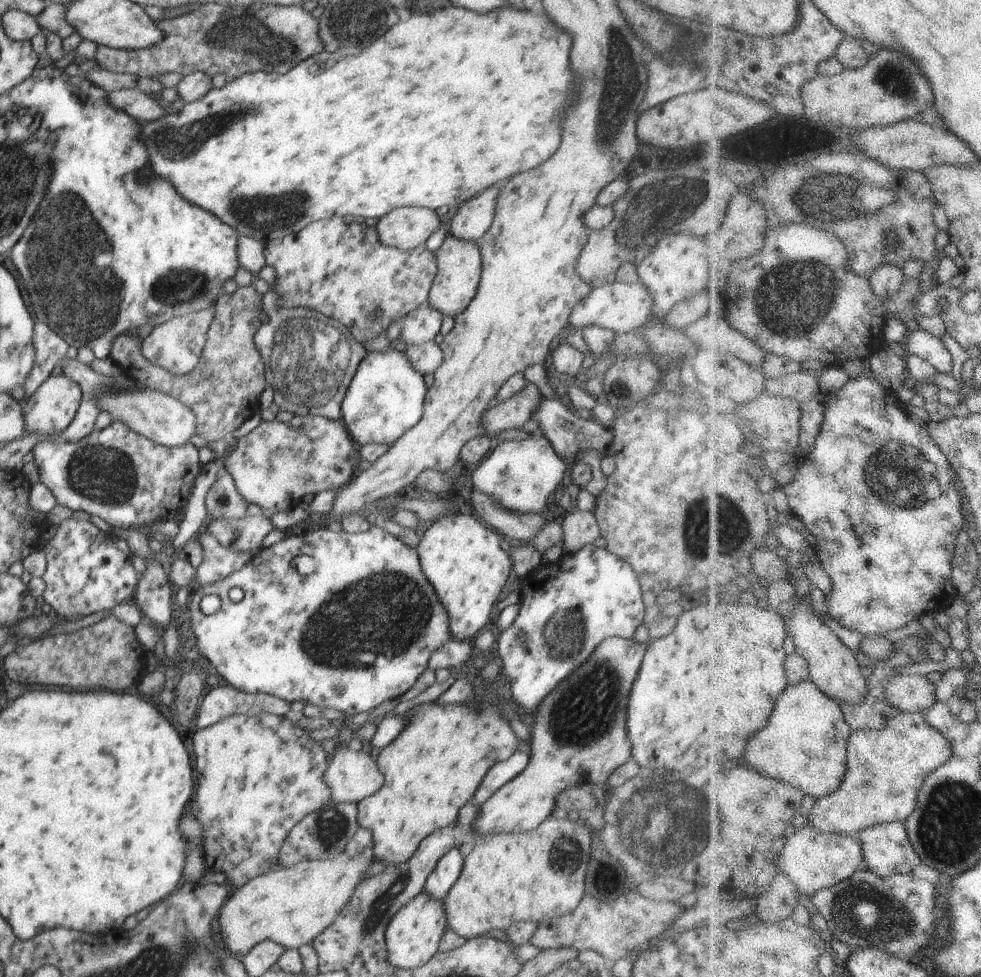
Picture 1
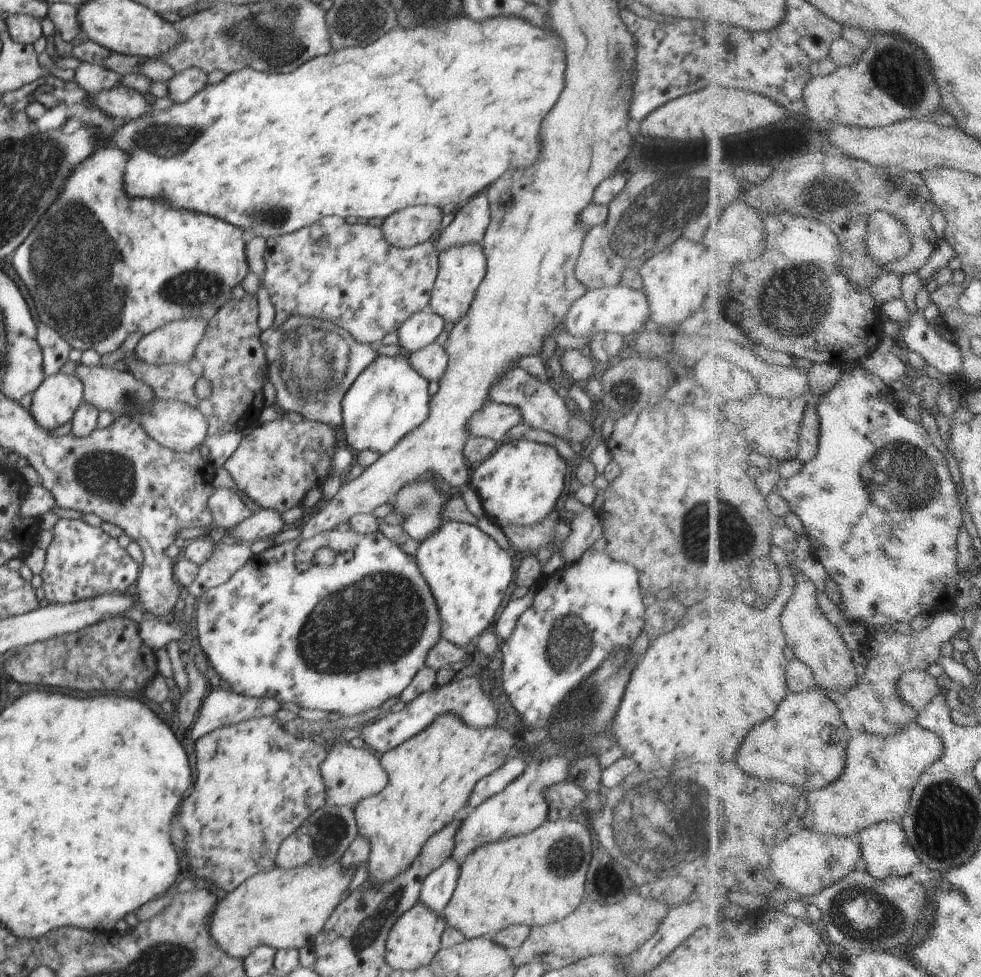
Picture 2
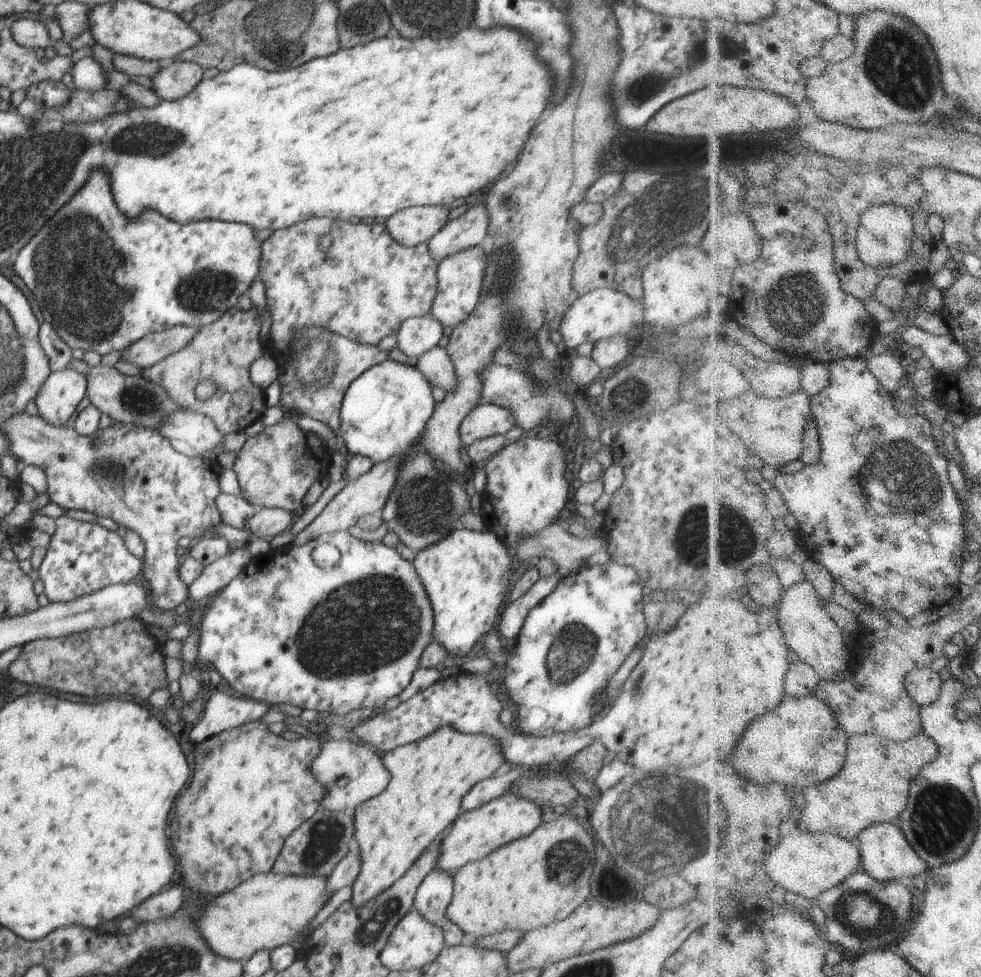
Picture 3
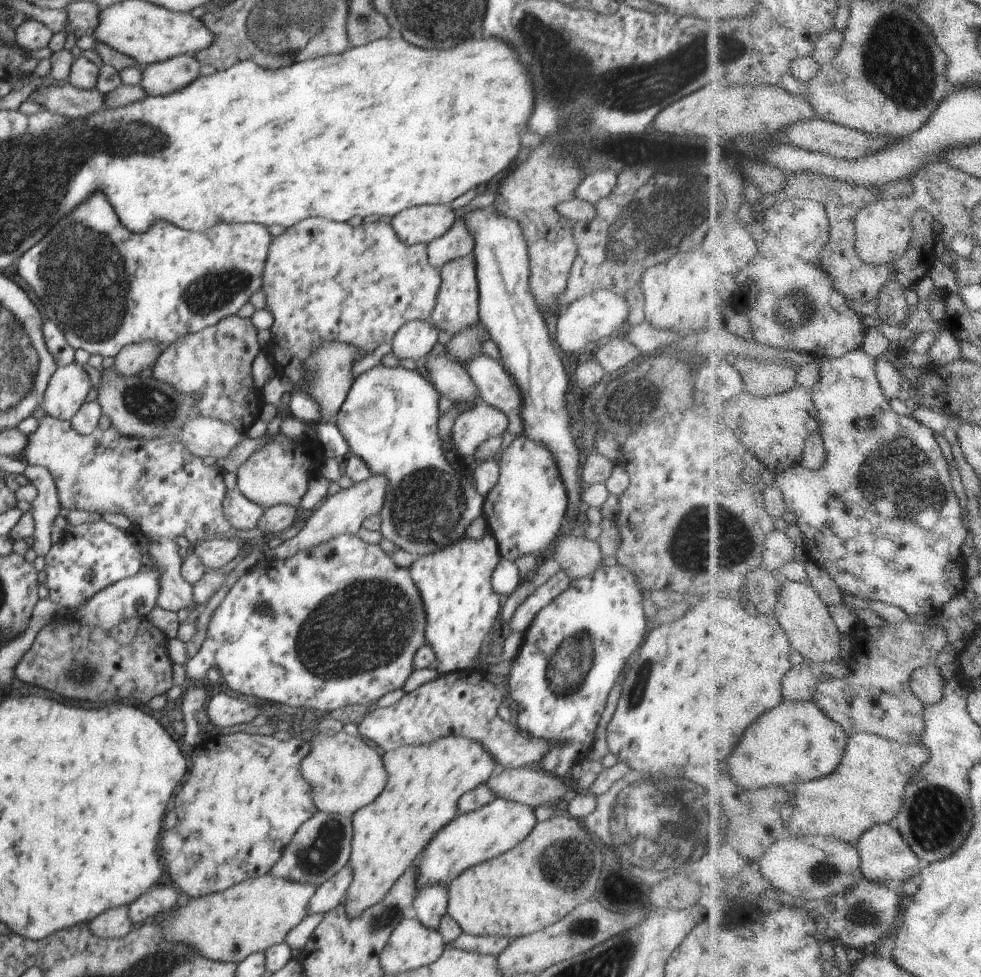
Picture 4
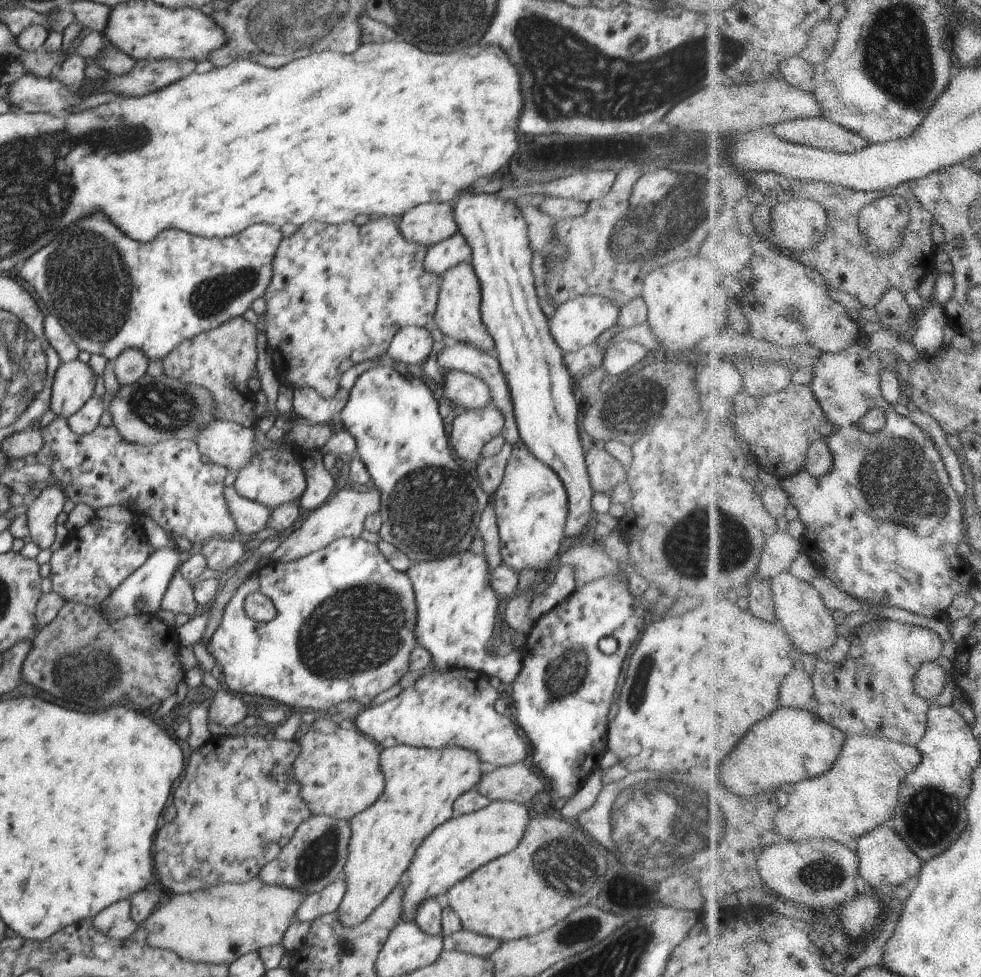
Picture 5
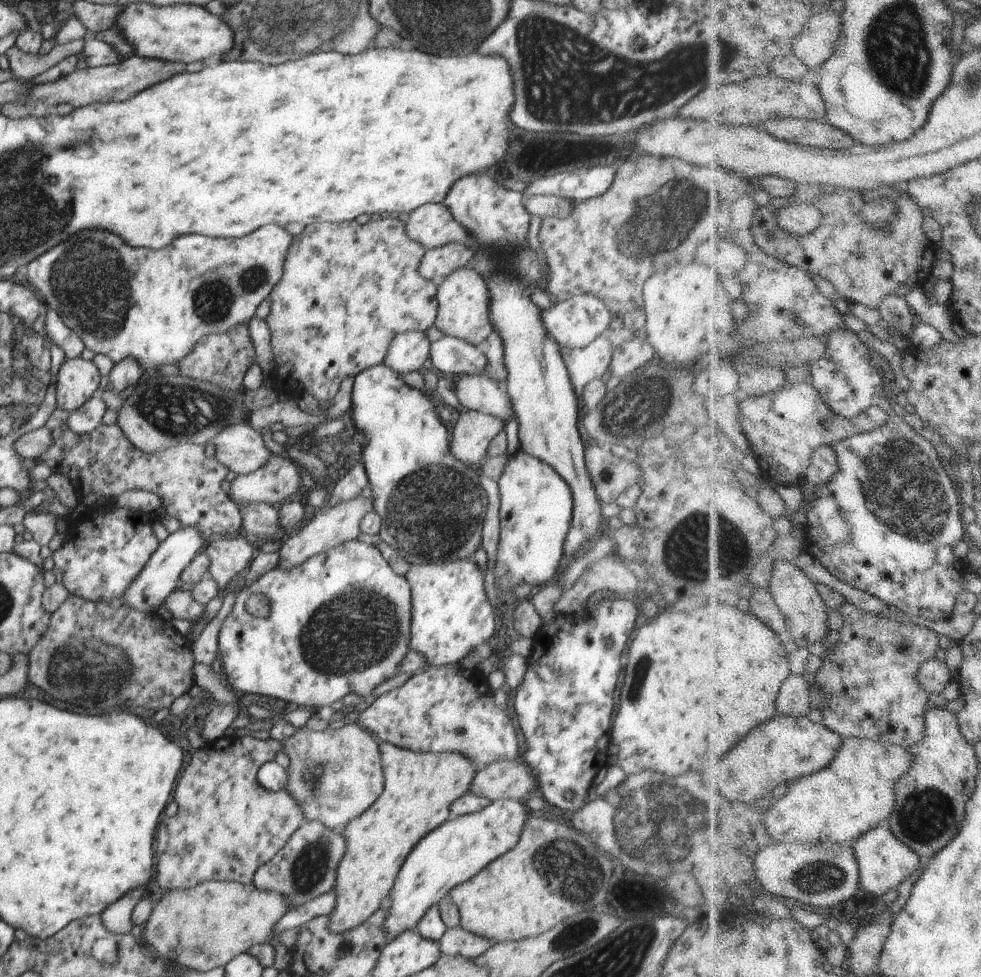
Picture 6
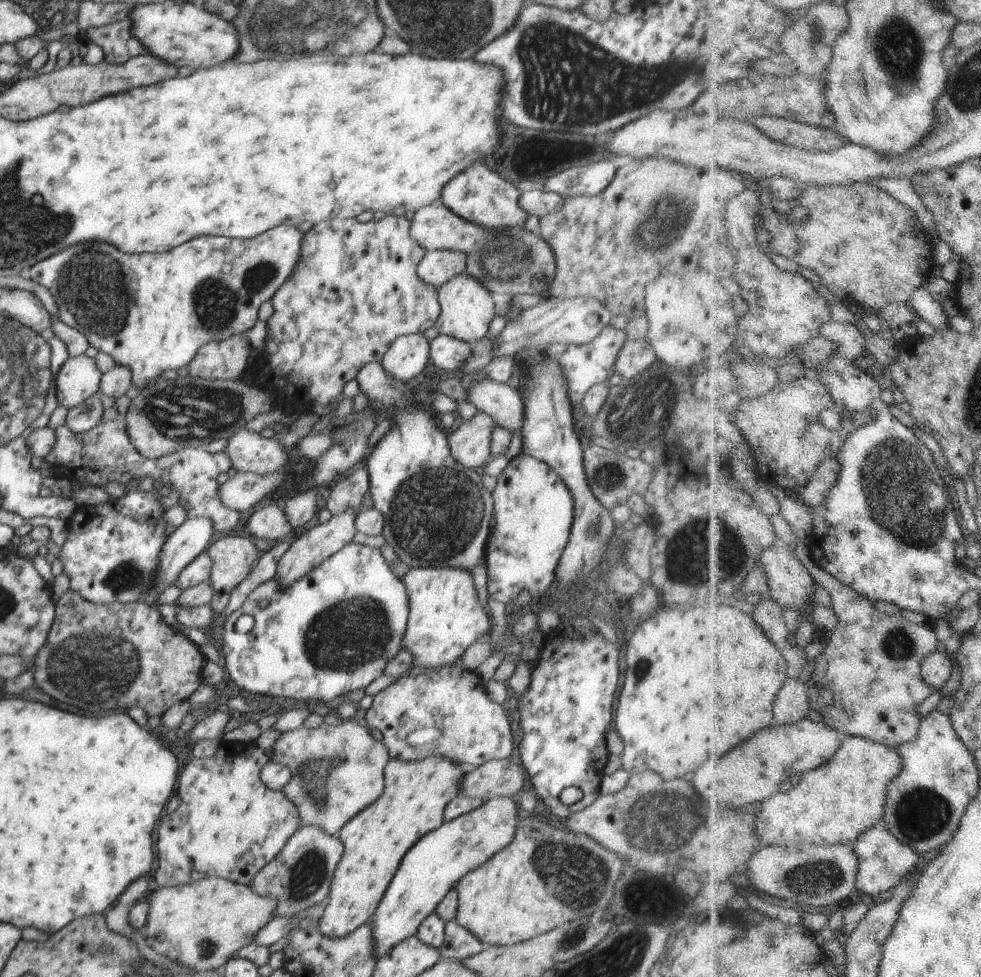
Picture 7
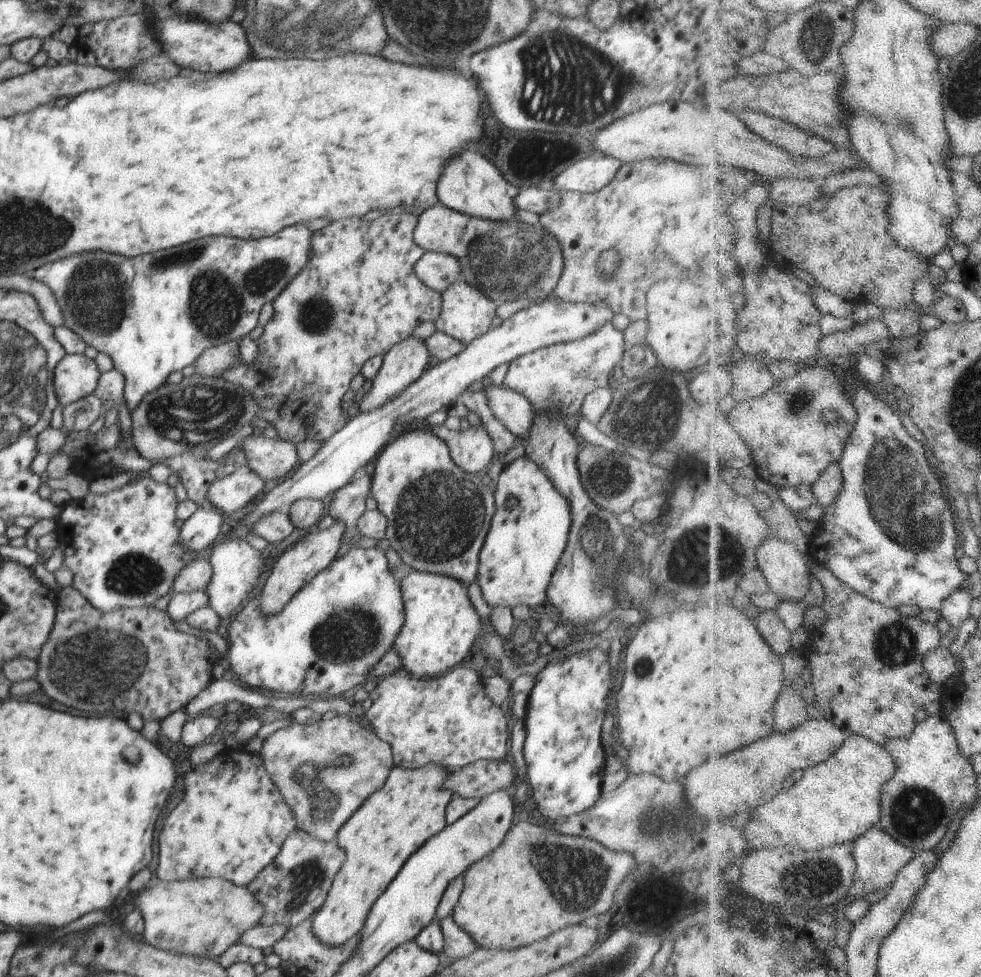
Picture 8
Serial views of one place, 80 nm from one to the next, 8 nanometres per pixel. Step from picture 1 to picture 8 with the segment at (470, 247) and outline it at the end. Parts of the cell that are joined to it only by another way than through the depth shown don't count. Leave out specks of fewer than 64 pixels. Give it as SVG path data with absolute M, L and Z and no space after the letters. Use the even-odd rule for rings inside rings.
M461 278L441 296L440 316L435 321L437 331L452 336L455 340L462 342L464 346L473 342L478 336L483 336L486 332L489 332L492 320L497 315L496 306L492 304L492 300L488 300L488 296L484 296L482 291L474 288L472 284L468 284Z

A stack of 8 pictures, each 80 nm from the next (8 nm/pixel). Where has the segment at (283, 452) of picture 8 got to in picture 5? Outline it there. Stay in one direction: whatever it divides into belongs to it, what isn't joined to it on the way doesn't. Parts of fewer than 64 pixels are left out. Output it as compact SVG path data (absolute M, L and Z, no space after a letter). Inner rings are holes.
M220 419L207 422L201 429L198 429L195 440L192 441L197 444L201 454L206 454L213 463L225 466L230 472L235 473L244 468L260 450L258 442L255 445L256 439L253 429L232 421L221 421Z

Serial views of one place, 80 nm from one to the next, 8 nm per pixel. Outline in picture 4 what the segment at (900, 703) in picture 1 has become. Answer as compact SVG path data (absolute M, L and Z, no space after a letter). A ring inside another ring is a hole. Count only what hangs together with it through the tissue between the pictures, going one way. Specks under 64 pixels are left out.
M932 665L919 668L913 674L912 686L916 696L931 705L939 703L945 697L948 680L942 676L939 666Z

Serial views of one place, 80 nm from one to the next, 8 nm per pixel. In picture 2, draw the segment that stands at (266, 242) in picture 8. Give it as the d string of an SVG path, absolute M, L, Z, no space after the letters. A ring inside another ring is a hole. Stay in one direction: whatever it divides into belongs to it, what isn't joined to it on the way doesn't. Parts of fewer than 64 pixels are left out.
M100 144L100 148L96 146L96 152L88 160L84 160L84 164L74 168L72 176L68 176L68 180L64 182L64 186L58 194L60 198L56 198L56 202L44 212L44 218L38 220L34 230L20 244L20 248L16 248L16 254L12 256L12 266L18 272L18 276L22 278L24 286L28 288L28 294L34 300L34 306L41 323L58 332L58 335L70 344L71 349L82 350L83 352L93 349L100 357L116 352L125 339L134 332L148 335L176 319L204 317L210 320L216 314L216 311L232 298L230 294L232 287L241 283L241 280L249 272L245 254L247 237L242 234L240 228L234 228L232 224L226 224L226 222L222 222L218 218L212 218L212 216L204 216L204 214L198 214L198 212L184 212L184 210L173 208L169 204L164 204L164 200L148 200L148 198L136 200L136 198L130 198L122 188L124 186L126 160L128 160L128 154L124 150L106 148L104 144Z

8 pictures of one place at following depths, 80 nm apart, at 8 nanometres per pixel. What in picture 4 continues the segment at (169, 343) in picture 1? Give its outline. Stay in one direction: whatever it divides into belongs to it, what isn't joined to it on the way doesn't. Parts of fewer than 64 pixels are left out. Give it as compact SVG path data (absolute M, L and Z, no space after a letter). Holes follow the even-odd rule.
M152 341L126 345L115 356L113 368L123 377L133 377L145 368L152 368L162 352L163 348Z

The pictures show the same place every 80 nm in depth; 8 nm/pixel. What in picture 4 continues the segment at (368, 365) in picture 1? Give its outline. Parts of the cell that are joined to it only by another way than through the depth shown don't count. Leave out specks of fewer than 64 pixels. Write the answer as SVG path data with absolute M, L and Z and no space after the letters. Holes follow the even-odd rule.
M380 364L373 366L366 372L359 373L353 380L352 386L346 395L346 400L342 403L341 409L336 416L336 426L340 434L346 439L349 446L349 454L359 456L368 465L372 473L387 476L387 489L384 501L384 506L381 508L381 533L393 543L396 543L402 550L420 555L429 555L433 552L441 551L449 544L455 543L457 540L464 538L464 532L467 526L477 517L482 516L483 500L478 491L472 486L472 481L461 476L454 470L454 466L450 462L446 462L446 454L442 448L442 441L439 437L439 416L438 400L441 395L434 388L434 385L428 380L421 369L411 370L400 365L396 367L388 367Z

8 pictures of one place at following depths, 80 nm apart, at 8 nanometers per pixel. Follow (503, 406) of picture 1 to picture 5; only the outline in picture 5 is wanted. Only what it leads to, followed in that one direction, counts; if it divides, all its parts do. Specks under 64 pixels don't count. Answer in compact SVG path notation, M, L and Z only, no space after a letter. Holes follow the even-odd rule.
M494 404L459 410L452 424L450 444L461 460L478 462L482 447L496 435L500 435L504 425L504 415Z

